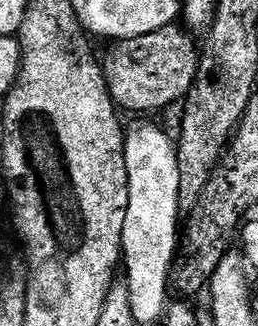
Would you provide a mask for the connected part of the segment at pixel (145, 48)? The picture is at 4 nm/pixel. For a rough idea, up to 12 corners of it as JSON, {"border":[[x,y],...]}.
{"border":[[177,23],[123,40],[106,88],[126,112],[185,101],[199,45]]}

